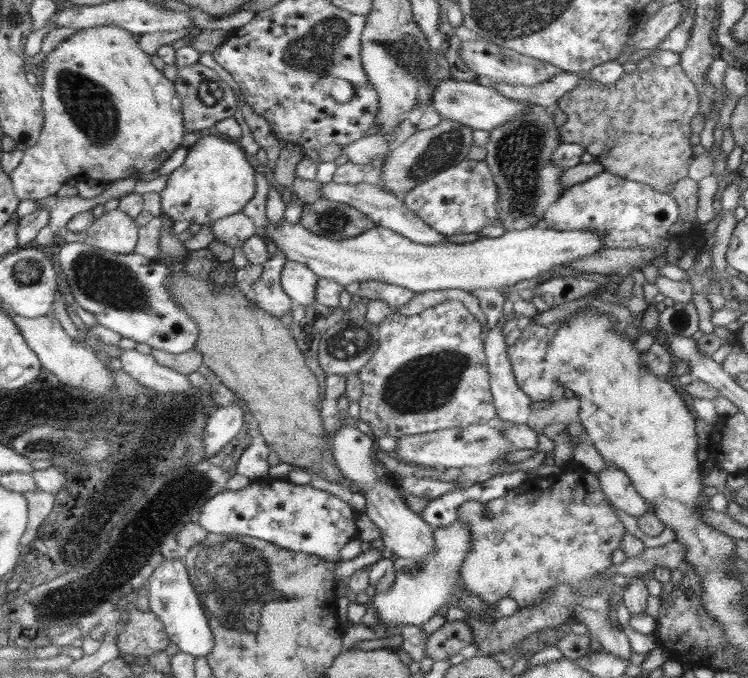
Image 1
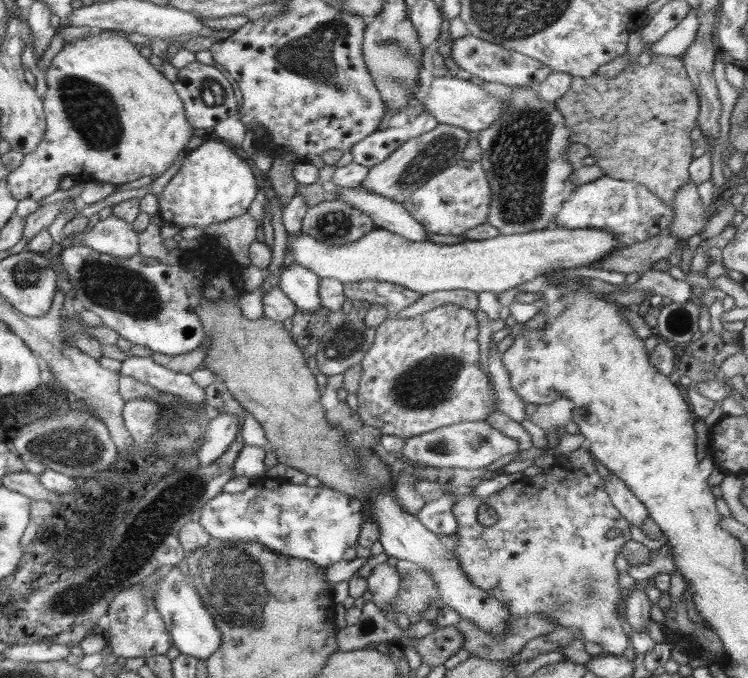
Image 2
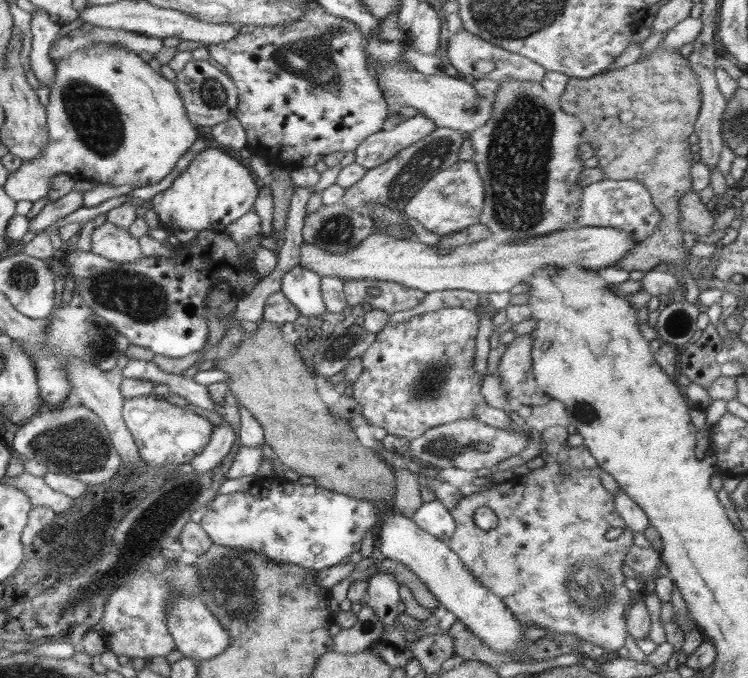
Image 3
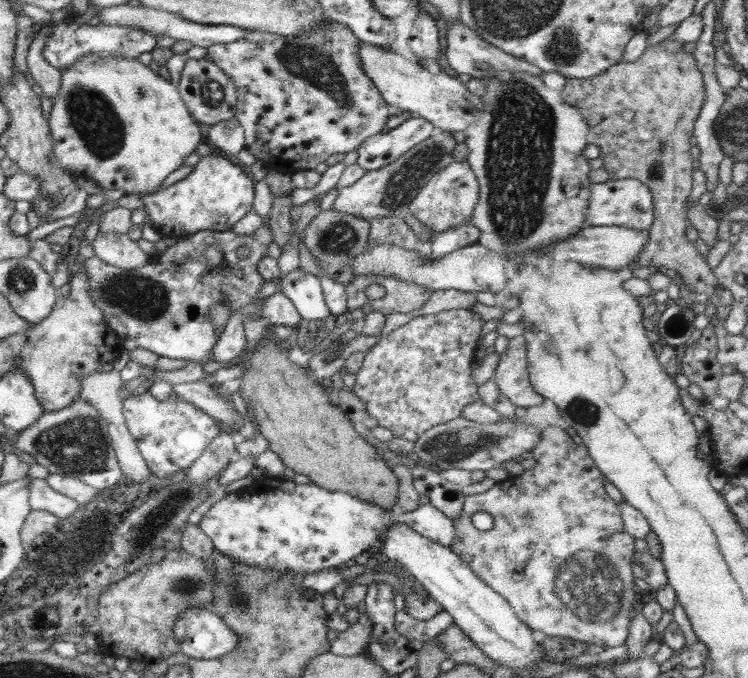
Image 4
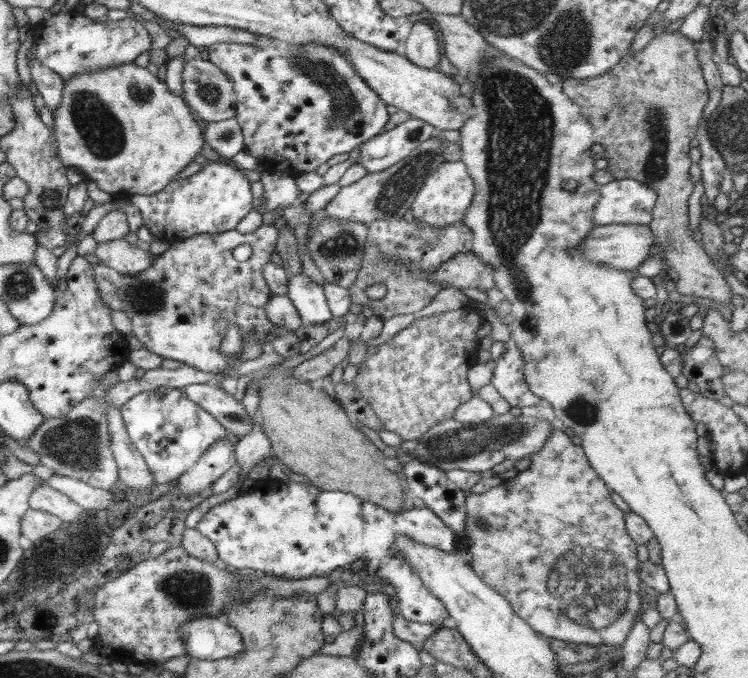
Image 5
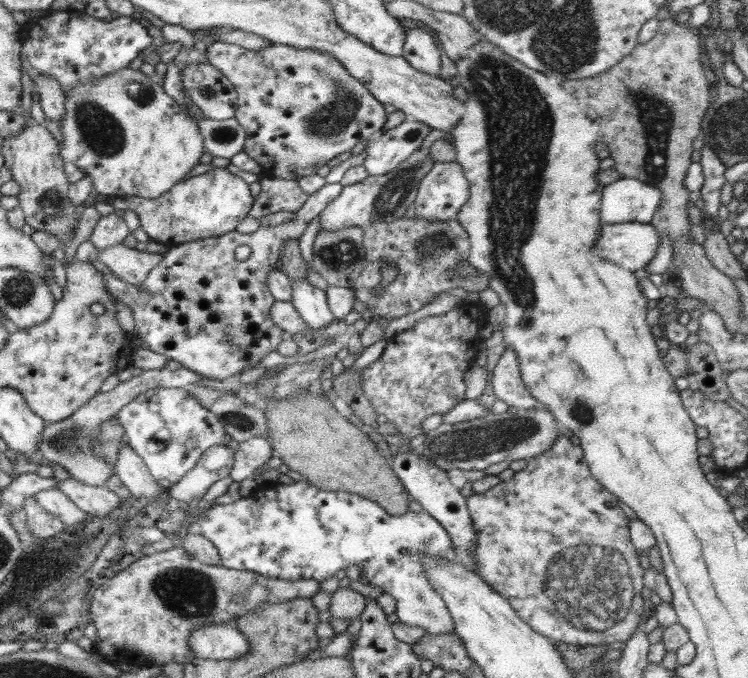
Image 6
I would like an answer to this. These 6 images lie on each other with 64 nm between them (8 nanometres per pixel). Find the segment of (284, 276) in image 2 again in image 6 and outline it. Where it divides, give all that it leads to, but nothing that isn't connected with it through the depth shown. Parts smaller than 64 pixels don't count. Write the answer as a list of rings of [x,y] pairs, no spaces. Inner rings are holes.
[[[306,278],[292,282],[291,303],[307,327],[313,330],[323,328],[335,319],[328,306],[325,291],[312,286]]]

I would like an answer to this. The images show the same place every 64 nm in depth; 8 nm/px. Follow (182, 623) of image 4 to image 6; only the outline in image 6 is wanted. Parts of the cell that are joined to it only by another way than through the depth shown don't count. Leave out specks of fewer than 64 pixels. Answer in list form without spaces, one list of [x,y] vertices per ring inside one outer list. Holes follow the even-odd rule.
[[[234,620],[196,627],[188,642],[197,659],[212,661],[237,660],[250,649]]]

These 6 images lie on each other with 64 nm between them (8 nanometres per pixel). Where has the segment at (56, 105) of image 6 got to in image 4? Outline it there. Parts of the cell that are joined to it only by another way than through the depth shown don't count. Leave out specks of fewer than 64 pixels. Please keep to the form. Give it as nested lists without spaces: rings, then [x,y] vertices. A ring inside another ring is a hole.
[[[44,22],[34,23],[34,39],[28,54],[26,54],[26,66],[28,73],[38,83],[43,93],[54,102],[55,95],[60,89],[61,70],[52,67],[44,59],[44,50],[48,41],[48,34],[53,34],[54,24]]]

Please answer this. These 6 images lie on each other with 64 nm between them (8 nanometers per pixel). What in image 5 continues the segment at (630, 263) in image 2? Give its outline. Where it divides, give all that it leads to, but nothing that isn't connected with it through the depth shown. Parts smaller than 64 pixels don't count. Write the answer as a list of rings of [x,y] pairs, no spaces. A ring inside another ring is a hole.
[[[660,21],[654,25],[654,37],[652,41],[642,50],[639,54],[636,55],[626,55],[621,59],[621,62],[618,62],[611,70],[608,70],[605,74],[600,74],[600,77],[574,80],[566,79],[563,82],[561,90],[571,99],[571,102],[574,102],[581,111],[581,114],[584,118],[587,119],[587,122],[593,127],[593,140],[596,144],[602,144],[604,146],[604,158],[608,161],[607,169],[614,174],[616,180],[623,178],[633,178],[637,182],[642,182],[645,186],[648,186],[652,191],[655,192],[656,201],[654,209],[652,211],[652,220],[649,224],[649,228],[654,234],[654,245],[652,245],[652,251],[650,251],[651,256],[658,256],[662,254],[664,256],[664,264],[669,267],[671,272],[674,272],[675,286],[677,291],[683,295],[683,299],[687,300],[687,296],[697,296],[698,298],[705,298],[708,300],[708,304],[714,307],[721,309],[723,313],[729,315],[730,309],[732,309],[732,290],[726,282],[726,278],[722,276],[720,269],[714,267],[714,264],[706,254],[706,251],[703,248],[703,245],[700,242],[696,241],[693,237],[693,234],[690,230],[689,224],[689,209],[688,209],[688,200],[692,195],[694,185],[692,179],[690,179],[690,166],[692,162],[689,159],[688,152],[690,150],[690,144],[692,140],[696,138],[696,132],[701,122],[701,117],[704,111],[704,108],[707,106],[709,97],[707,90],[707,83],[704,81],[703,73],[701,72],[698,60],[696,59],[696,43],[694,41],[688,40],[684,34],[680,34],[680,30],[675,30],[672,32],[667,31],[667,26],[670,22]]]

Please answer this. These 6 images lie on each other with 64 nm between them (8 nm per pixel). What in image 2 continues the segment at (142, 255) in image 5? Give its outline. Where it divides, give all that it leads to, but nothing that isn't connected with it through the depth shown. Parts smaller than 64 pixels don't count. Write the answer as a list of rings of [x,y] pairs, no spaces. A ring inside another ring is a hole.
[[[112,213],[94,224],[90,230],[74,233],[74,244],[86,245],[114,257],[131,257],[138,254],[138,233],[134,226]]]

